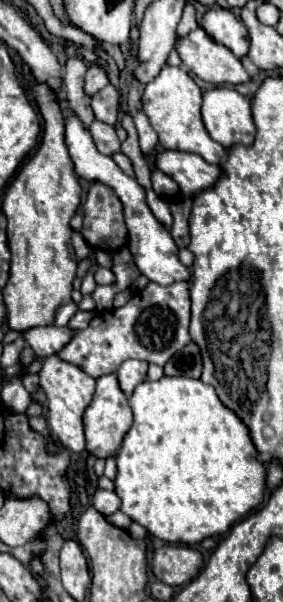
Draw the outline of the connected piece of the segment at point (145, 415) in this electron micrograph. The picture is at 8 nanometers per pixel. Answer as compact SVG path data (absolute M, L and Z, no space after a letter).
M163 376L161 380L157 382L141 382L133 396L129 398L129 406L133 410L133 426L131 430L127 432L121 448L119 448L119 454L117 454L117 478L115 478L115 492L117 496L121 498L121 512L125 512L133 522L141 524L145 530L149 530L153 536L165 540L165 542L183 542L183 544L197 544L201 542L203 538L209 538L213 534L223 534L227 532L239 518L243 518L247 512L251 512L253 508L261 506L263 500L265 500L265 464L255 458L257 456L257 448L251 440L251 434L249 434L249 428L243 424L243 420L233 412L229 410L227 406L223 406L223 402L219 400L217 392L213 386L209 384L203 384L201 380L195 380L195 378L187 378L187 376Z

